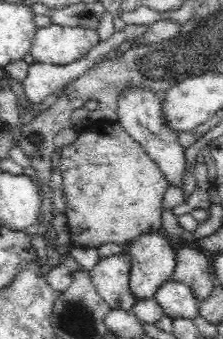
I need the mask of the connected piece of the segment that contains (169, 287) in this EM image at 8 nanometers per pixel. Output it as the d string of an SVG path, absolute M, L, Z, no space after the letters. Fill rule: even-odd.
M170 280L158 288L153 298L163 314L172 319L193 319L198 315L199 303L186 284Z

